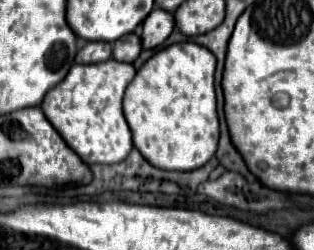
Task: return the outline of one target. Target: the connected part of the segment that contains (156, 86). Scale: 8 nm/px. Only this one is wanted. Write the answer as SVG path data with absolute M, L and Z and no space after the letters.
M191 41L175 43L157 51L137 71L123 97L123 113L129 123L135 149L139 149L139 153L151 165L159 169L189 171L189 169L203 167L215 155L217 141L219 141L219 117L217 117L217 103L215 103L213 73L215 73L213 53Z

